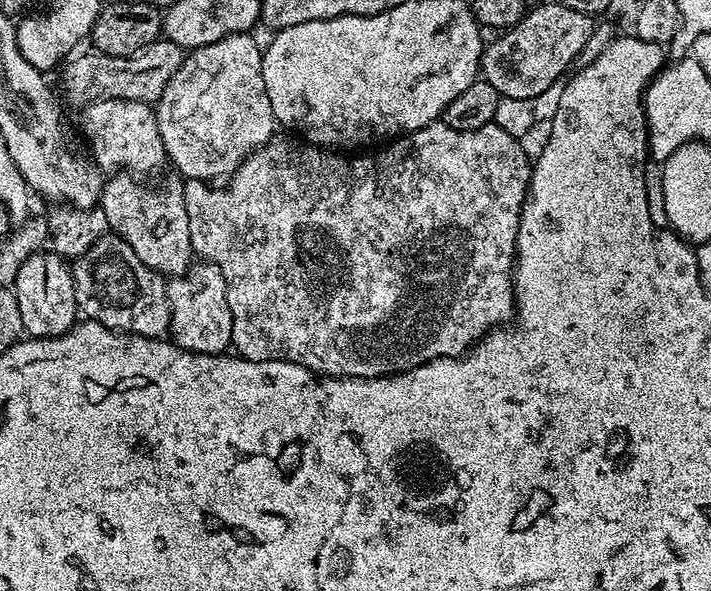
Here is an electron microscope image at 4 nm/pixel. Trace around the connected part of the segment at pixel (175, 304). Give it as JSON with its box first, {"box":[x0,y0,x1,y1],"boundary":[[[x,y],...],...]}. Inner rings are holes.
{"box":[166,262,232,356],"boundary":[[[196,262],[182,276],[169,279],[166,287],[172,315],[170,336],[176,345],[211,356],[227,353],[232,348],[232,315],[222,270],[216,264]]]}

